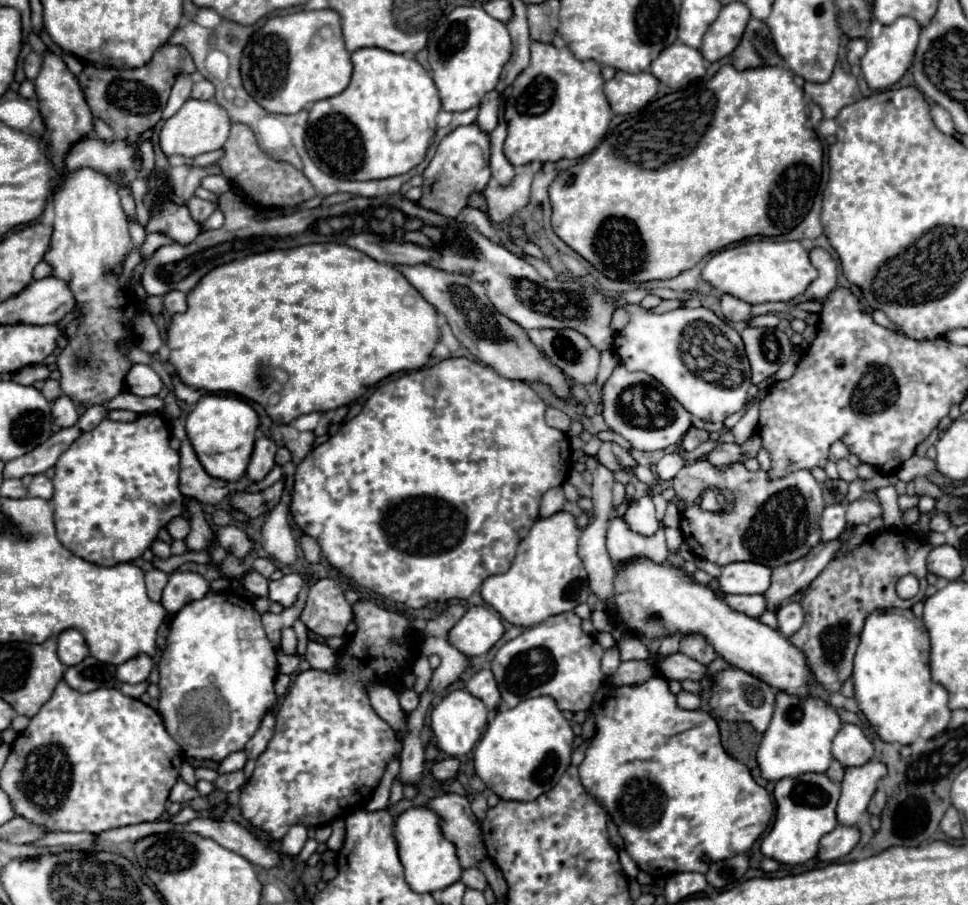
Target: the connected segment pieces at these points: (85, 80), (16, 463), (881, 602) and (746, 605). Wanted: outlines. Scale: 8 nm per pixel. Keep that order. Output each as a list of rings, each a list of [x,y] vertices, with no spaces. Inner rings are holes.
[[[164,44],[148,66],[136,70],[96,70],[94,66],[86,66],[78,76],[78,82],[84,90],[86,102],[92,114],[106,122],[118,140],[128,144],[136,144],[146,130],[152,130],[160,122],[162,108],[168,102],[170,90],[180,74],[194,74],[196,66],[192,56],[182,46]]]
[[[70,426],[56,434],[52,434],[40,448],[34,448],[32,452],[10,460],[4,468],[4,478],[22,478],[26,474],[44,474],[48,468],[52,468],[58,460],[58,456],[68,450],[68,446],[80,438],[80,428]]]
[[[848,526],[842,532],[842,544],[836,556],[804,590],[800,600],[800,606],[806,614],[804,626],[788,638],[804,652],[808,670],[830,694],[840,692],[842,684],[852,676],[852,660],[860,644],[864,620],[880,608],[912,608],[916,602],[924,600],[924,592],[928,588],[926,558],[934,548],[928,542],[920,542],[906,530],[884,530],[872,540],[846,550],[846,542],[852,538],[852,534],[854,528]],[[910,572],[920,580],[920,592],[912,600],[902,600],[896,594],[896,582]]]
[[[744,594],[744,596],[724,596],[724,600],[730,604],[730,608],[752,616],[760,618],[766,612],[766,600],[764,594]]]

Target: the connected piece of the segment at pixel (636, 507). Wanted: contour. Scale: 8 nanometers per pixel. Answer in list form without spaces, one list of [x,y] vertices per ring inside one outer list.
[[[650,496],[634,500],[628,506],[628,510],[624,514],[624,520],[628,522],[630,530],[634,530],[638,534],[644,534],[644,536],[652,536],[660,528],[660,522],[656,520],[654,502],[652,502]]]

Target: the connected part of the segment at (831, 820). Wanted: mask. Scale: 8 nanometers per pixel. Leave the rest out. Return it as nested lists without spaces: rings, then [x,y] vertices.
[[[802,774],[798,778],[782,778],[774,788],[776,798],[776,820],[772,830],[762,838],[760,850],[764,856],[774,858],[782,864],[804,864],[818,854],[820,838],[832,832],[836,820],[836,800],[840,798],[840,786],[834,784],[826,774]]]

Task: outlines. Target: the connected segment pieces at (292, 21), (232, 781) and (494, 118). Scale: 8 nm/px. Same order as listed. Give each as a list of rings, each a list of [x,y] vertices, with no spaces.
[[[332,10],[274,16],[250,38],[242,54],[244,88],[274,114],[296,114],[310,102],[336,96],[348,86],[350,76],[350,52],[344,48],[340,16]]]
[[[232,772],[232,774],[220,774],[216,780],[214,780],[214,788],[220,790],[220,792],[234,792],[238,790],[240,786],[244,786],[244,772]]]
[[[488,92],[488,96],[484,96],[476,124],[486,134],[490,134],[496,128],[498,124],[498,94],[496,92]]]

